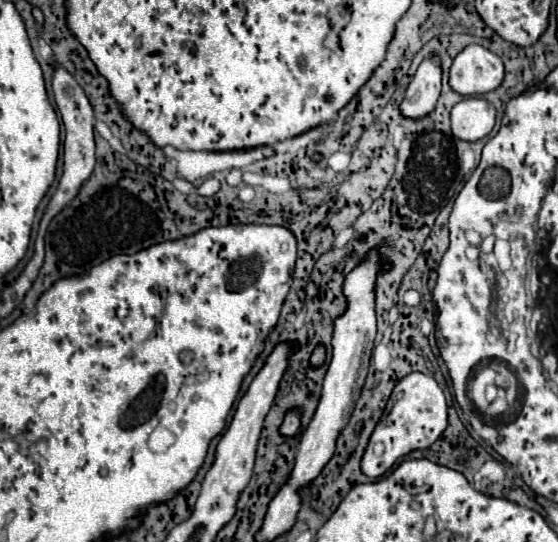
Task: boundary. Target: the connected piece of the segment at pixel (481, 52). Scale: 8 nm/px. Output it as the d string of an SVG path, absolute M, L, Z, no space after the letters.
M467 45L453 61L449 85L461 95L483 95L503 83L503 61L481 45Z

